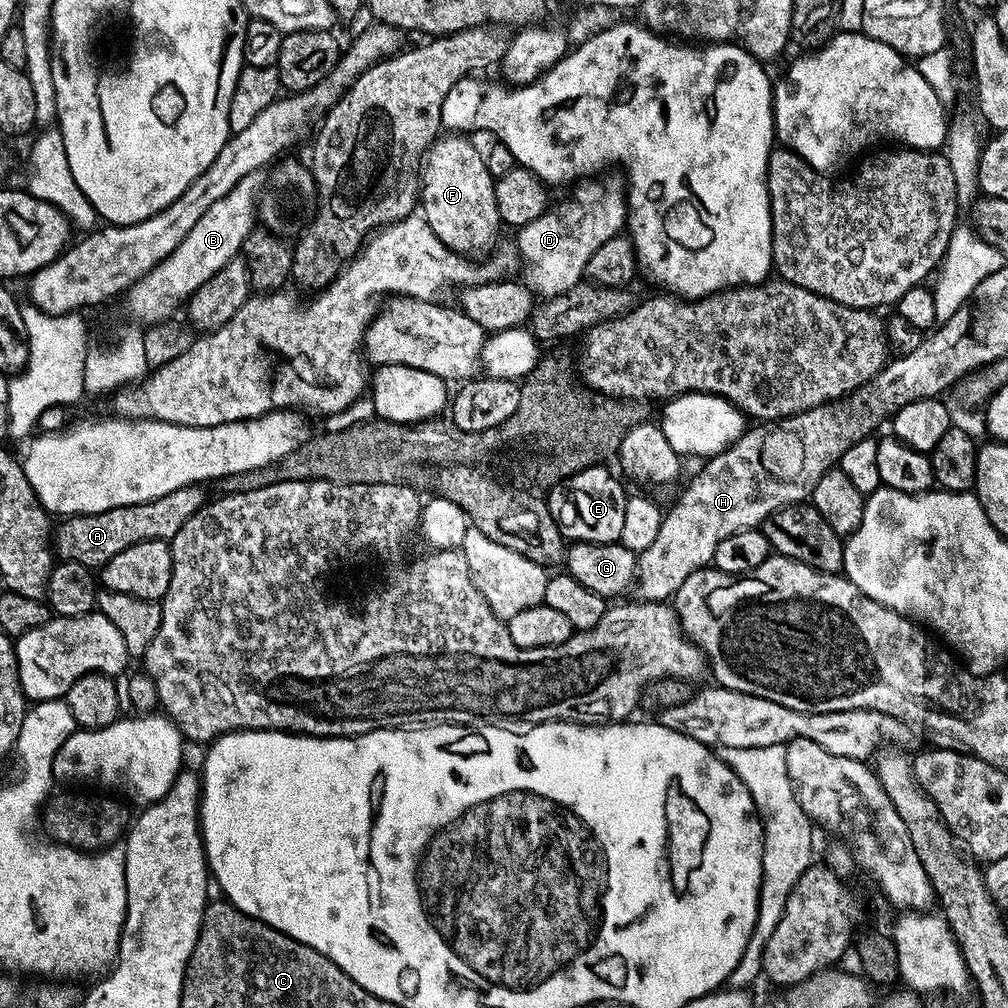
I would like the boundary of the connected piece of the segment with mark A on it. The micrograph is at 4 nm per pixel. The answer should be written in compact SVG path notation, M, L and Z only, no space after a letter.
M200 484L186 485L182 489L174 490L165 497L131 504L130 506L118 506L105 512L94 514L82 514L81 516L69 516L64 524L55 529L54 552L60 560L73 560L82 566L93 570L104 567L114 554L126 550L126 546L134 546L138 542L147 540L167 540L171 542L174 534L194 518L198 510L202 510L206 503L205 490Z

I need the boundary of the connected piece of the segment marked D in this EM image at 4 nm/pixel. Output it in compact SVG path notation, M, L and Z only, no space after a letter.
M616 176L588 178L571 189L572 197L557 206L556 212L543 212L534 222L522 226L515 233L515 251L519 259L528 263L522 275L523 283L537 297L557 296L581 283L586 276L586 262L610 238L621 235L628 219L626 184Z

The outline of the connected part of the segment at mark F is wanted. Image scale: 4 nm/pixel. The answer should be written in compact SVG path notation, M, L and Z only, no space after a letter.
M444 134L432 141L422 160L422 191L418 204L421 209L424 207L424 221L447 248L476 258L479 252L487 253L497 243L496 235L502 229L502 221L494 198L496 182L488 169L485 153L480 153L466 137L464 134Z

